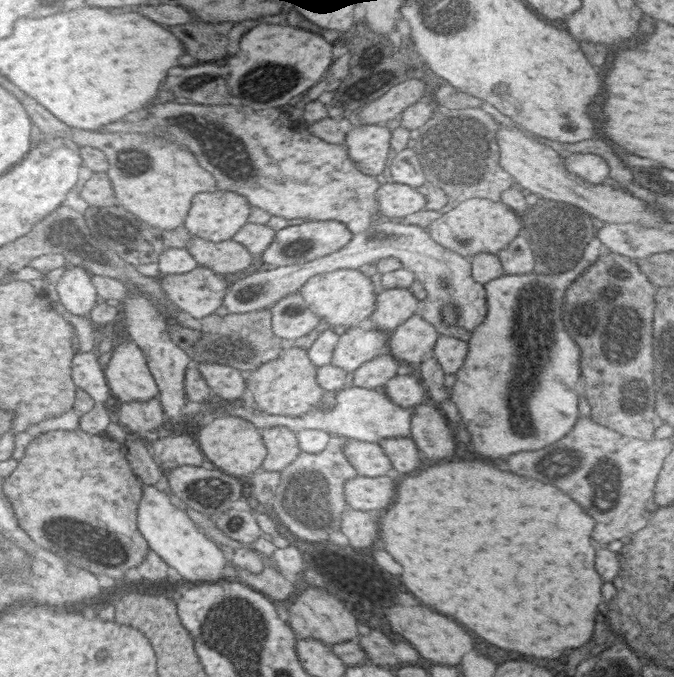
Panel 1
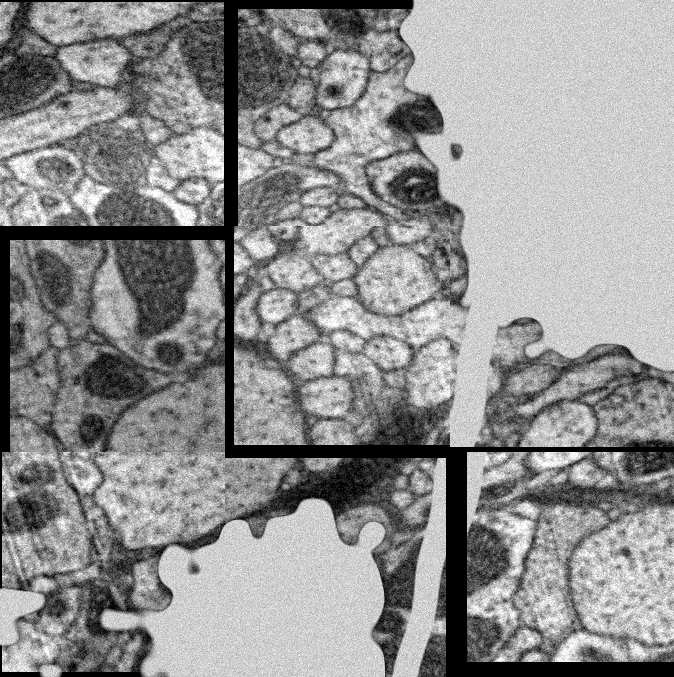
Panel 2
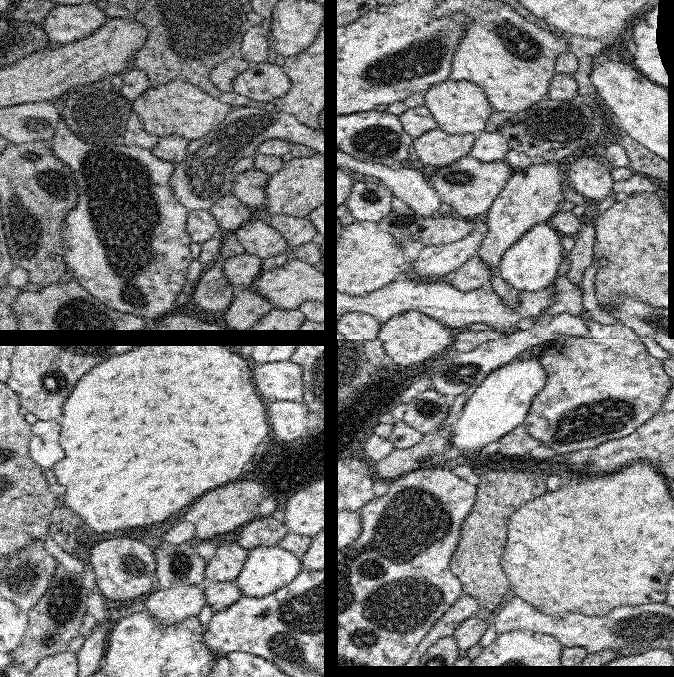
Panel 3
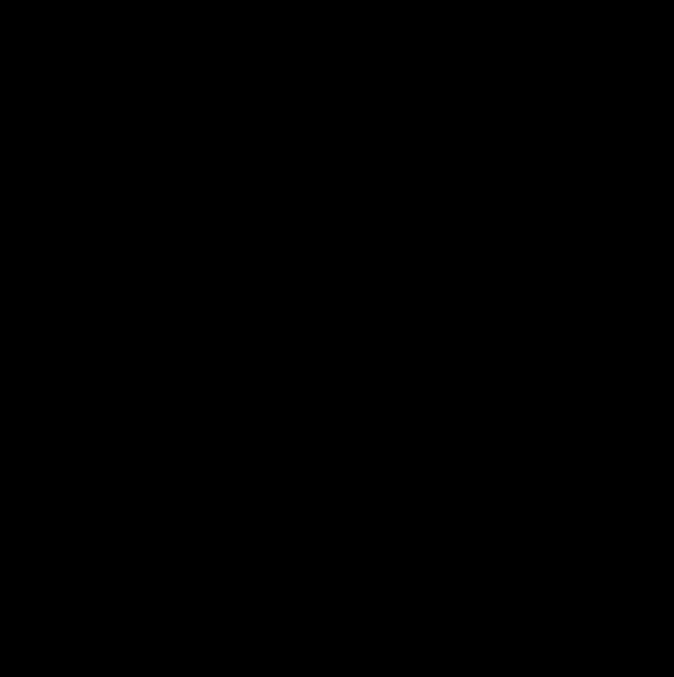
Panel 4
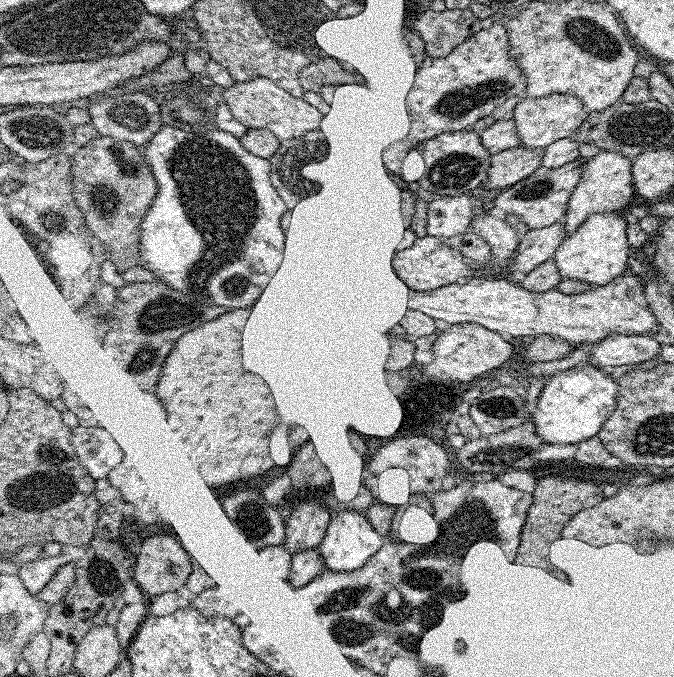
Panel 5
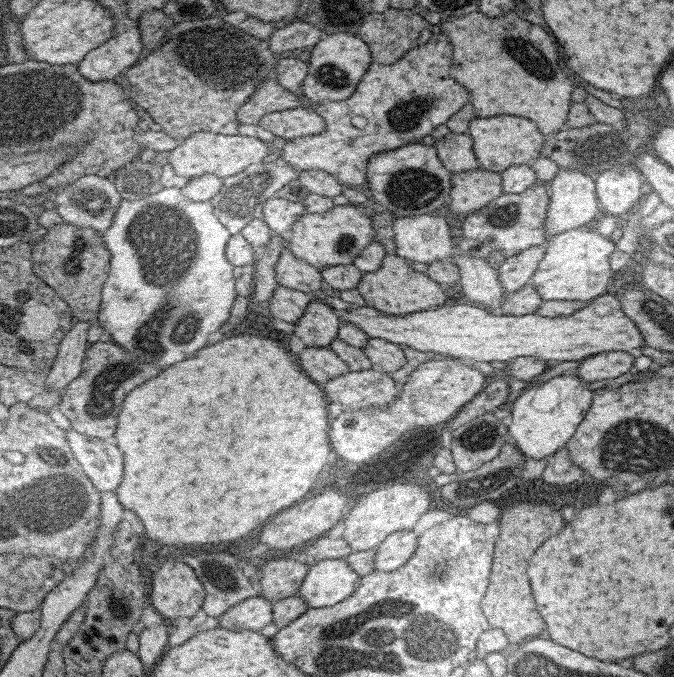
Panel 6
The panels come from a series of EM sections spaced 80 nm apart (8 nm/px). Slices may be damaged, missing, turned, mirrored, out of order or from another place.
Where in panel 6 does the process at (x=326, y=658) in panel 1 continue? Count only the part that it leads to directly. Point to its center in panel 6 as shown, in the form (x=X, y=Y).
(x=395, y=549)

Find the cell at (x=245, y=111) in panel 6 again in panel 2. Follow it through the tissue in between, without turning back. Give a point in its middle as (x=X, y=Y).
(x=274, y=119)

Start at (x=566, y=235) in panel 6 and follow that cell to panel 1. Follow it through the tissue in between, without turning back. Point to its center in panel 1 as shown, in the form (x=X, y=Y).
(x=128, y=376)

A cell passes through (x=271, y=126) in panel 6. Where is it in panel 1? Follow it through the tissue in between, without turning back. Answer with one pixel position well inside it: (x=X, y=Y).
(x=398, y=200)

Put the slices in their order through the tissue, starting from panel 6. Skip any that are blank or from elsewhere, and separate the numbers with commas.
6, 5, 2, 3, 1

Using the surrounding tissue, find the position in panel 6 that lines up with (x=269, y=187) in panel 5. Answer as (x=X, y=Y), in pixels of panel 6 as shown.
(x=214, y=223)

